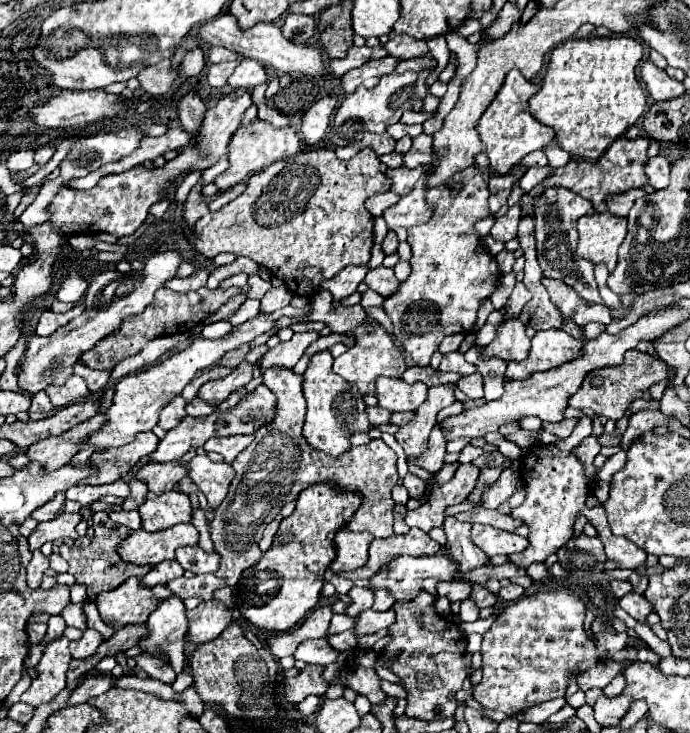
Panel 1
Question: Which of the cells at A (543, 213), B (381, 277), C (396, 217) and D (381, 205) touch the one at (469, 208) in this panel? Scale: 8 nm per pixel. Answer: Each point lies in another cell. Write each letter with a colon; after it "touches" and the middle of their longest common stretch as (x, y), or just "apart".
A: apart
B: touches (394, 292)
C: touches (431, 215)
D: apart

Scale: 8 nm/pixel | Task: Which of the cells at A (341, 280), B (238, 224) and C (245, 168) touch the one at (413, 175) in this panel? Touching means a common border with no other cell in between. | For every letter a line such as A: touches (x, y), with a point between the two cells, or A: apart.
A: apart
B: touches (389, 178)
C: apart

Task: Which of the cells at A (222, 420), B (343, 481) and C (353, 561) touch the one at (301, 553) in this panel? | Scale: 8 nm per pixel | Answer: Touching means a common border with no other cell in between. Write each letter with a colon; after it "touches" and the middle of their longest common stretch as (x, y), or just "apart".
A: apart
B: touches (340, 491)
C: touches (334, 548)

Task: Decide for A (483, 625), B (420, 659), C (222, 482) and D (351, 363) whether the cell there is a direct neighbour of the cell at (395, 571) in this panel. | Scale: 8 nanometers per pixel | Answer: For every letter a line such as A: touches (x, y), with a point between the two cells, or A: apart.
A: apart
B: touches (416, 595)
C: apart
D: apart

